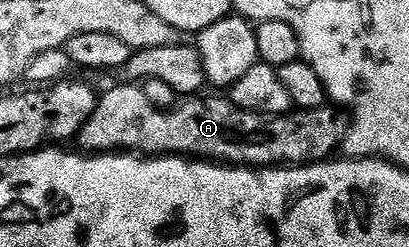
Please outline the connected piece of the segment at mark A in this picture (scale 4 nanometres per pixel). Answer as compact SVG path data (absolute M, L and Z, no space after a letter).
M125 84L114 85L99 96L96 111L92 111L92 119L88 119L88 123L84 123L78 132L76 144L79 150L90 155L111 151L133 151L139 155L193 155L198 159L213 159L218 163L237 163L247 167L304 165L327 160L333 154L330 152L341 146L348 128L347 114L341 108L329 104L267 117L247 109L238 109L236 103L232 103L226 95L190 95L179 100L174 108L161 109L152 104L141 84Z

